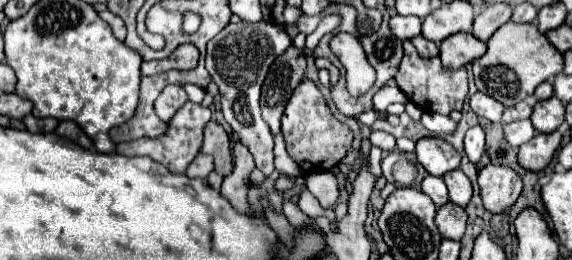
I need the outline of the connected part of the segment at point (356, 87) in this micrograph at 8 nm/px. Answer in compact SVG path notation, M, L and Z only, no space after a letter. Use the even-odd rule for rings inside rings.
M338 32L330 40L330 50L338 56L346 70L346 88L352 96L366 94L376 82L376 70L370 66L358 36Z

